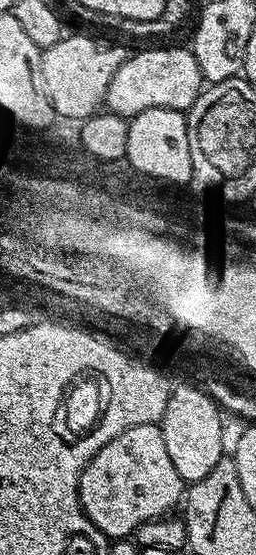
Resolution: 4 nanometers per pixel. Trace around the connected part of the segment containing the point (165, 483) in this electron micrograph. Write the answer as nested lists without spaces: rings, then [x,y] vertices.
[[[158,423],[133,425],[128,427],[128,431],[116,435],[116,439],[104,443],[104,447],[92,455],[78,480],[78,498],[86,512],[86,520],[92,522],[106,539],[126,539],[137,534],[138,528],[144,523],[173,514],[183,497],[184,482],[180,475],[176,475],[176,467],[168,455],[168,447],[164,447],[164,435]]]

